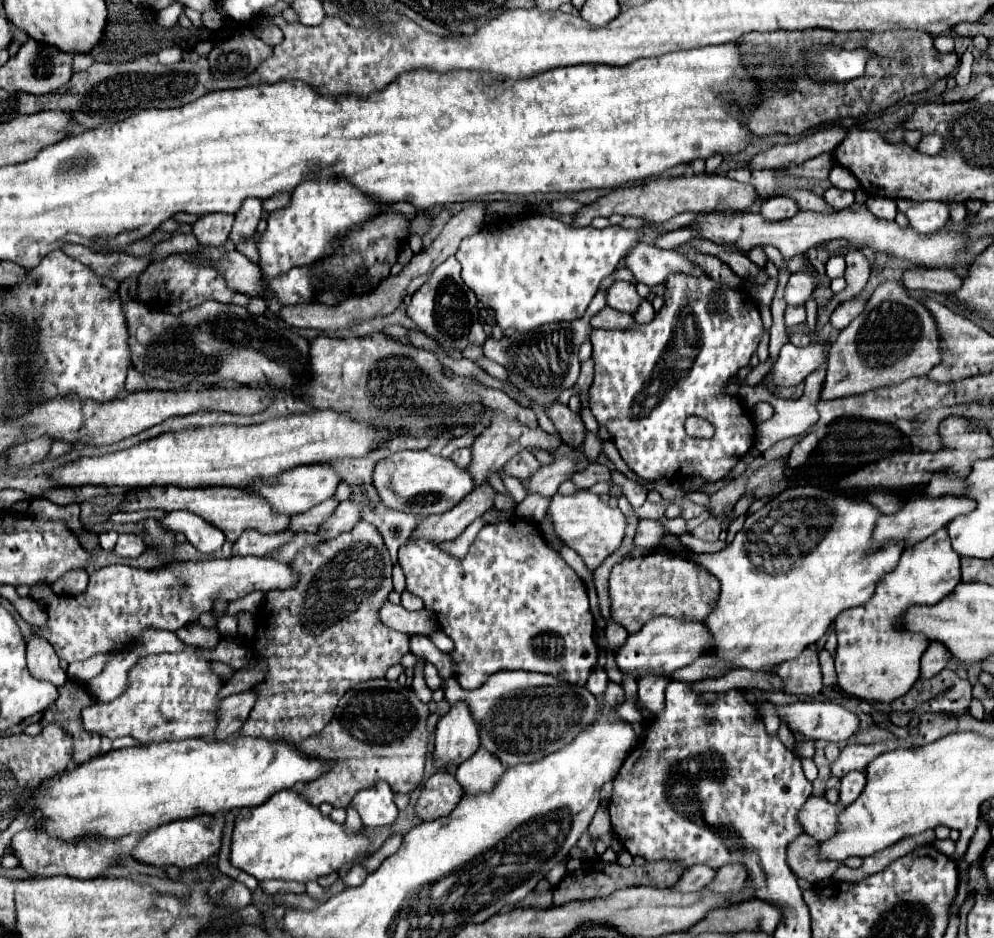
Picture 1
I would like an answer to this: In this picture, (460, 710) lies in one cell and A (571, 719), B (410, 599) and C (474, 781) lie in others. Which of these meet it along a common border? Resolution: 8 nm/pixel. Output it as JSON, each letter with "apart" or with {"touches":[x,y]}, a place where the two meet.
{"A":{"touches":[472,715]},"B":"apart","C":{"touches":[470,756]}}

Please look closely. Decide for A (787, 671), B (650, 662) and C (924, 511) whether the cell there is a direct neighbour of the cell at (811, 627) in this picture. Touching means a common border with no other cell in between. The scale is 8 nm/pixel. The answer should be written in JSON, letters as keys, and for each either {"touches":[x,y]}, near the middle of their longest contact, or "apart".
{"A":{"touches":[797,655]},"B":{"touches":[711,634]},"C":{"touches":[887,539]}}

